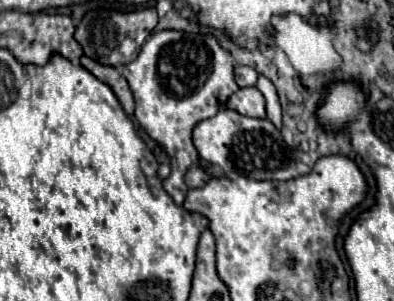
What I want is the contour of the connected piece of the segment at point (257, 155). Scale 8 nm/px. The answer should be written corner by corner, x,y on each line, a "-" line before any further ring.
223,108
217,116
195,126
193,144
205,162
217,164
225,172
233,170
251,180
293,180
299,176
295,150
283,142
281,132
267,118
247,118
235,110

